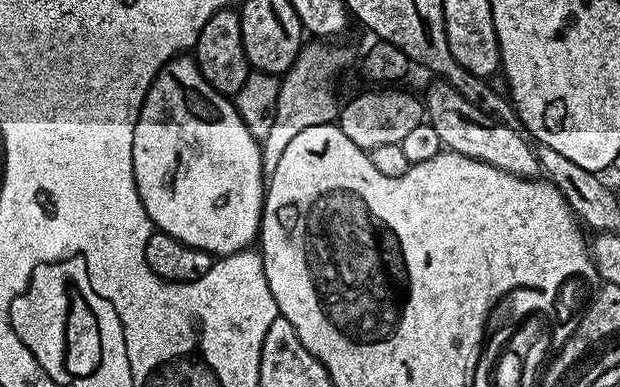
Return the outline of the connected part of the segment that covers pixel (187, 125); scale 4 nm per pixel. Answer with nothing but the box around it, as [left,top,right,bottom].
[132,56,267,256]

